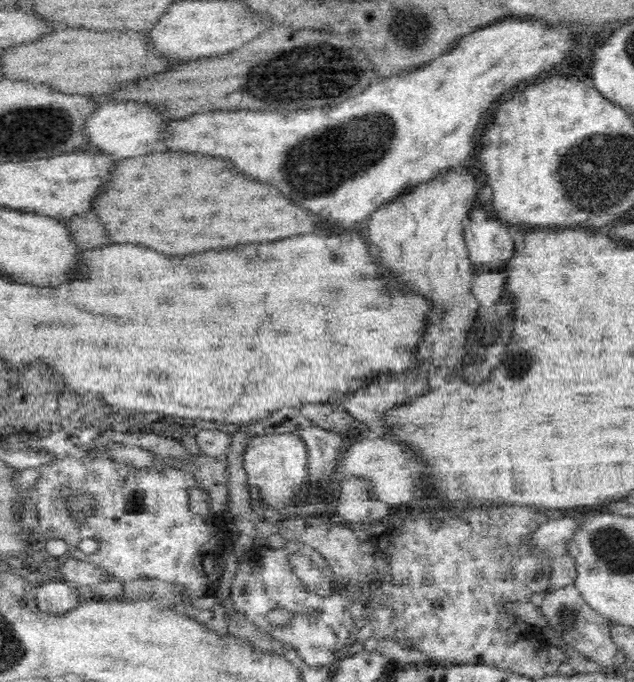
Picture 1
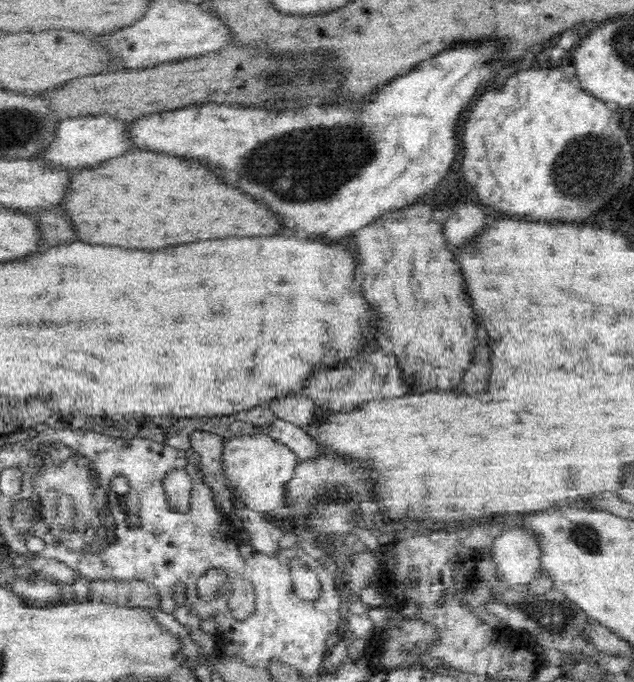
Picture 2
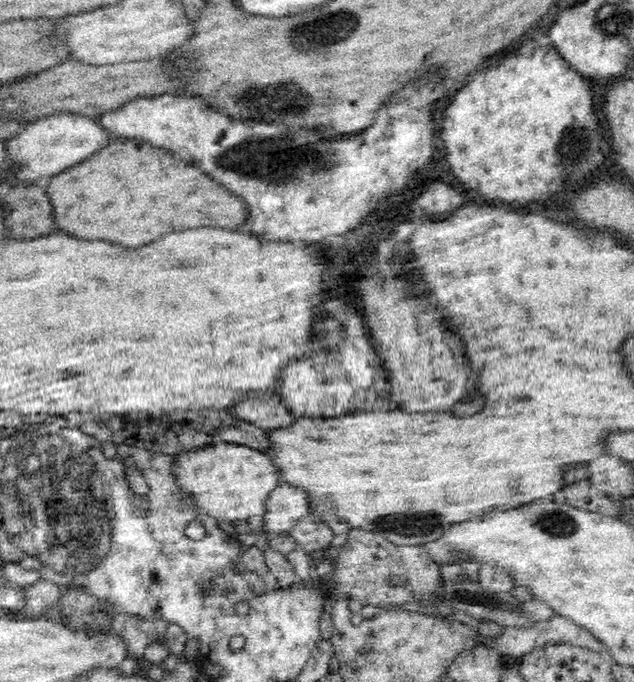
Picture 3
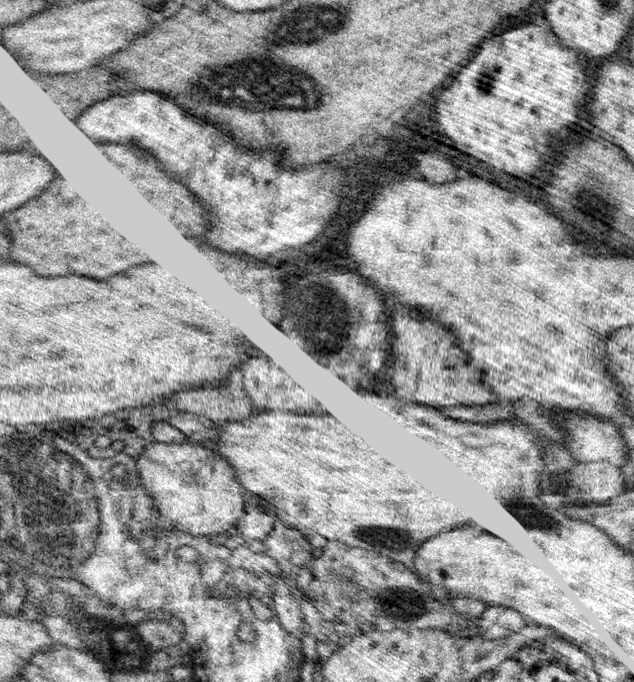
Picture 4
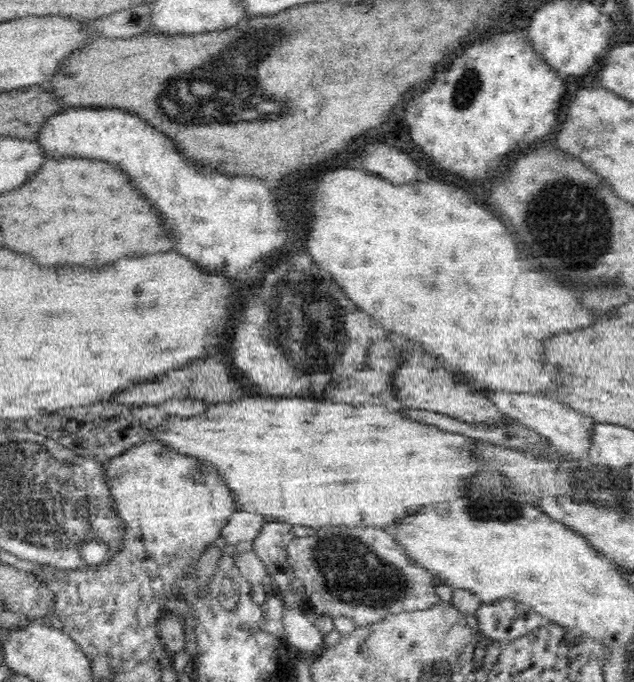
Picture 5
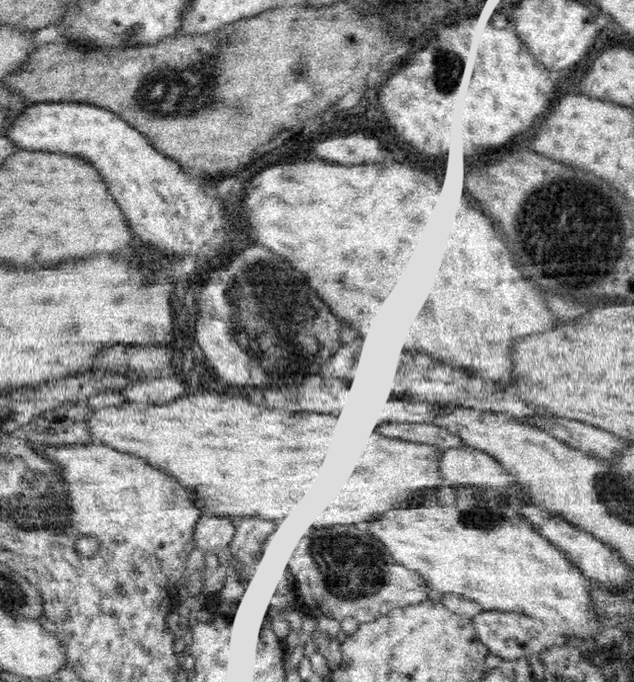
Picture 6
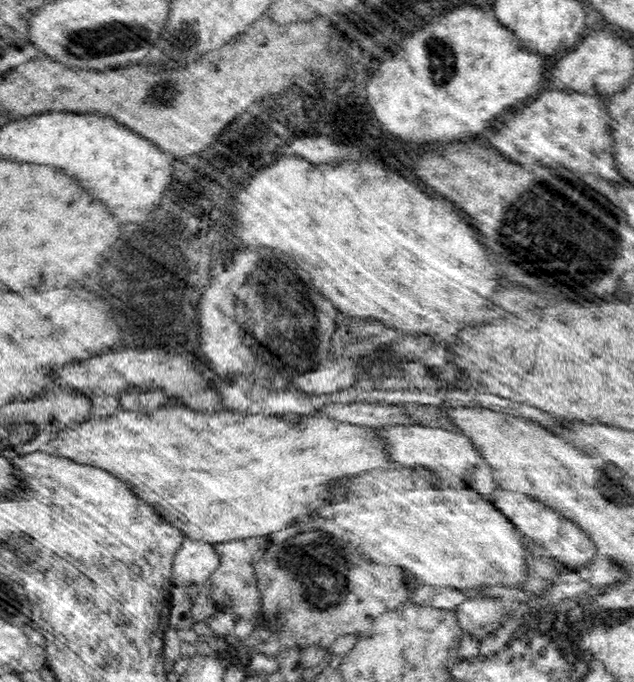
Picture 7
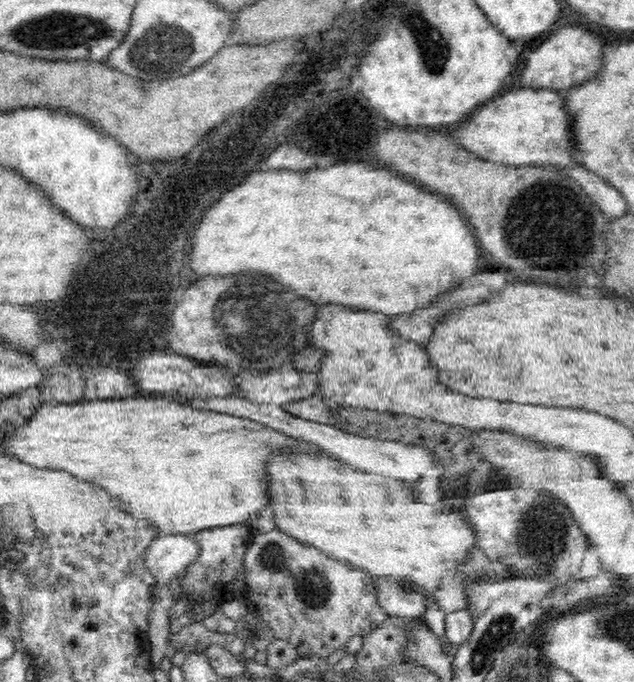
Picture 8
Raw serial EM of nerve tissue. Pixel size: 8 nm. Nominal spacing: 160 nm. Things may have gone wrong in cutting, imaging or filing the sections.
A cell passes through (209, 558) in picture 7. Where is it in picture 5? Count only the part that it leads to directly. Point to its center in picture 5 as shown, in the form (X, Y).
(244, 526)

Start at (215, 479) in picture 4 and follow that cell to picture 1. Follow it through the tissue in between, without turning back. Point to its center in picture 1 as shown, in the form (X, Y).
(275, 463)

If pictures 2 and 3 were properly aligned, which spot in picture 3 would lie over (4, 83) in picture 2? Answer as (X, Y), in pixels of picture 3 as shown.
(17, 68)

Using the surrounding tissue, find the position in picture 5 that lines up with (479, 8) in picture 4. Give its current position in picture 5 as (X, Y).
(472, 26)

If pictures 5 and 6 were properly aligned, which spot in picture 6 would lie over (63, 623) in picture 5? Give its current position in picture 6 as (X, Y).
(66, 618)

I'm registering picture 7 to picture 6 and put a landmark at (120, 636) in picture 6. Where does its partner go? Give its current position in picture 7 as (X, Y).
(119, 643)

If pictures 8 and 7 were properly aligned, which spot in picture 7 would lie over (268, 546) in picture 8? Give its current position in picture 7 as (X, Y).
(267, 558)

